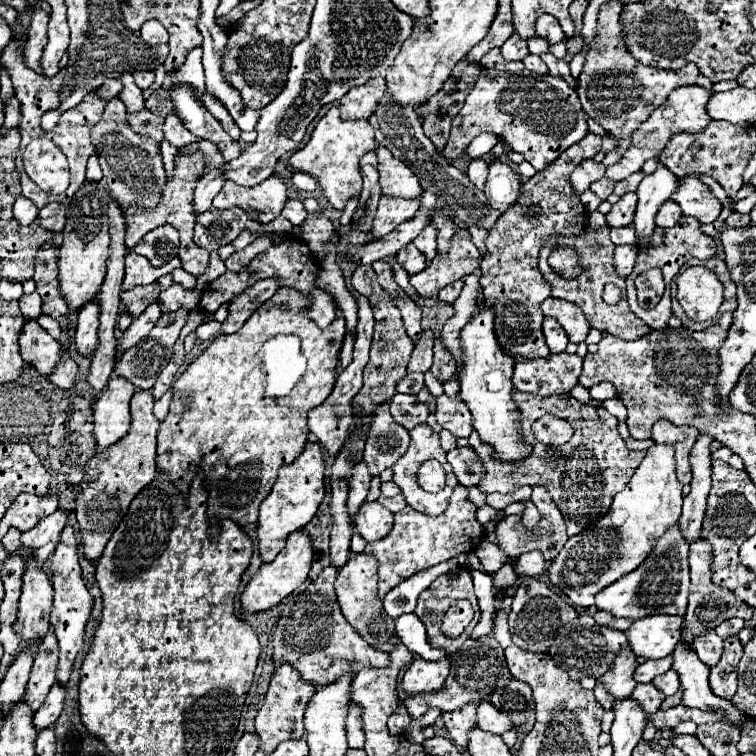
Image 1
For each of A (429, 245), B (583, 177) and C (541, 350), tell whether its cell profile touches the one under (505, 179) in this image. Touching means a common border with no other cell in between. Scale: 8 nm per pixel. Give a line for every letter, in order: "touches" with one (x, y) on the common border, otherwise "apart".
A: apart
B: apart
C: touches (516, 200)

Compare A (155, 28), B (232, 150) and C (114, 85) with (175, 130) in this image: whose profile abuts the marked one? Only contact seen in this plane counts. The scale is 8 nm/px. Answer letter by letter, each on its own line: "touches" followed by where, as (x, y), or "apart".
A: apart
B: touches (185, 125)
C: apart

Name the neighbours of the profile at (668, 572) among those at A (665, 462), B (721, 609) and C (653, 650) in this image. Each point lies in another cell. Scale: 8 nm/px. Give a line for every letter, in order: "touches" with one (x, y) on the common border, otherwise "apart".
A: touches (637, 566)
B: touches (690, 580)
C: touches (659, 613)

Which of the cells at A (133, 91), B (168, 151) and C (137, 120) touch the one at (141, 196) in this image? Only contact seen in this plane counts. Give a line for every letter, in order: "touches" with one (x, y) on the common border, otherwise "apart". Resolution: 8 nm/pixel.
A: touches (123, 103)
B: touches (162, 161)
C: touches (140, 132)

